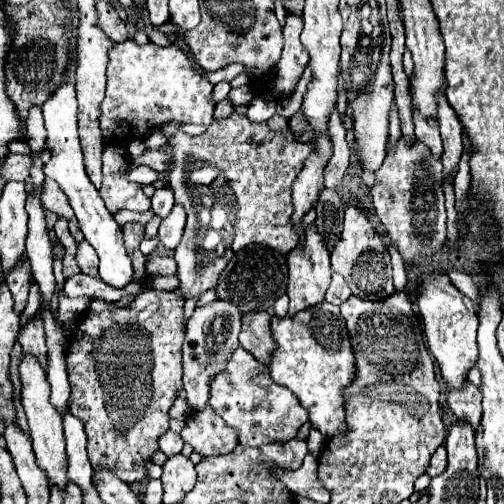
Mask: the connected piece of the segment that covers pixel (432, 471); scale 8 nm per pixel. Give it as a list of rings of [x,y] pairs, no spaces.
[[[440,447],[440,449],[436,449],[436,453],[432,455],[426,473],[428,473],[430,477],[436,477],[436,475],[440,475],[444,469],[446,469],[446,449]]]

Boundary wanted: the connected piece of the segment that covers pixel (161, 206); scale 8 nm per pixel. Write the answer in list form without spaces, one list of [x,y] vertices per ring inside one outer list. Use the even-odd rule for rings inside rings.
[[[170,187],[156,189],[156,193],[152,195],[152,211],[158,217],[164,219],[172,211],[172,205],[174,205],[174,193],[172,193],[172,189]]]

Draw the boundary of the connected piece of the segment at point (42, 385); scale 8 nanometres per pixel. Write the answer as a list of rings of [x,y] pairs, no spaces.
[[[24,355],[18,369],[20,369],[20,381],[22,381],[22,405],[30,423],[30,437],[34,443],[36,463],[46,473],[46,479],[52,485],[56,485],[58,489],[66,489],[68,457],[66,457],[66,443],[64,443],[64,425],[62,425],[62,415],[50,403],[50,385],[44,379],[46,375],[32,355]]]

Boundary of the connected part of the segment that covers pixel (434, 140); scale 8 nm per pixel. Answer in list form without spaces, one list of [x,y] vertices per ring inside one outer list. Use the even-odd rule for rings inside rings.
[[[412,105],[414,131],[416,137],[422,141],[431,151],[431,154],[439,158],[443,152],[443,145],[439,130],[433,129]]]

